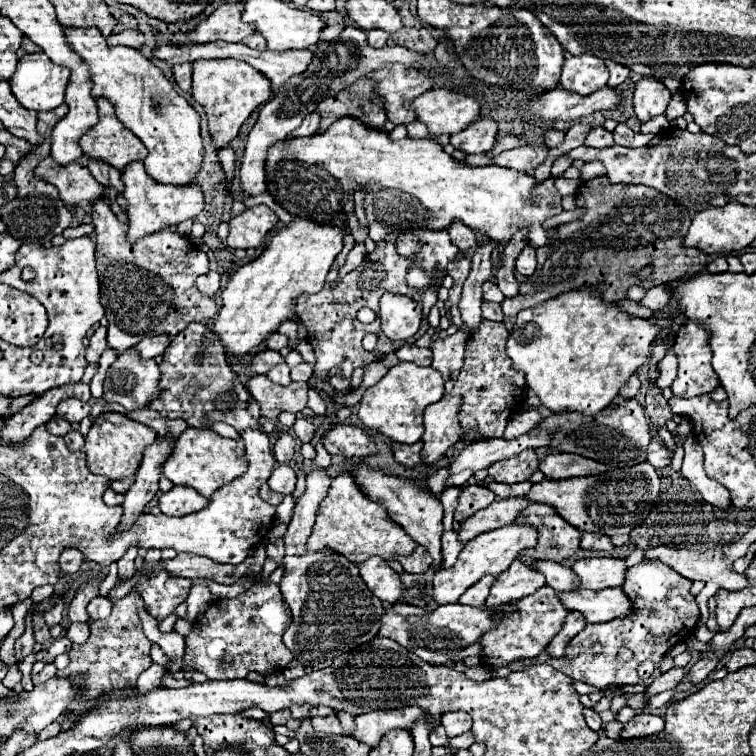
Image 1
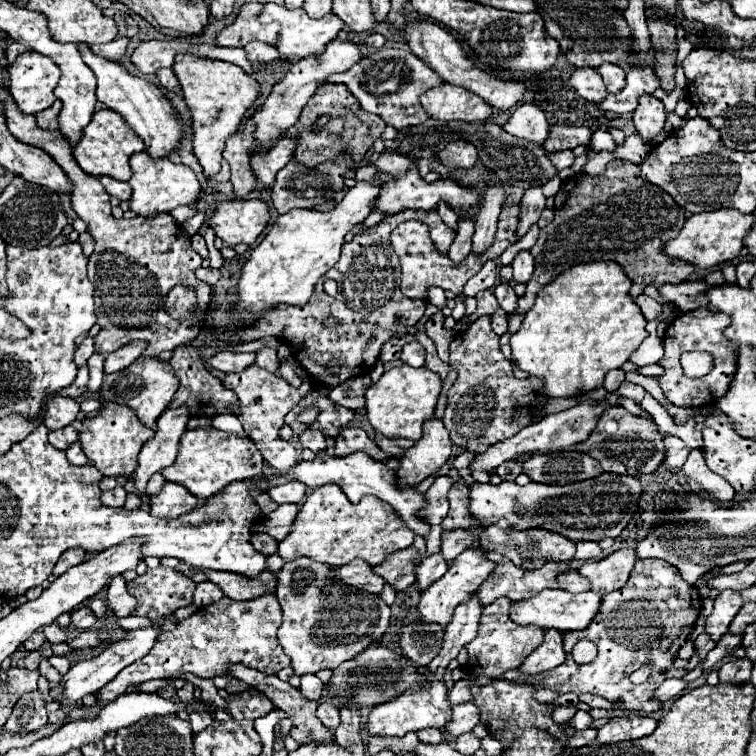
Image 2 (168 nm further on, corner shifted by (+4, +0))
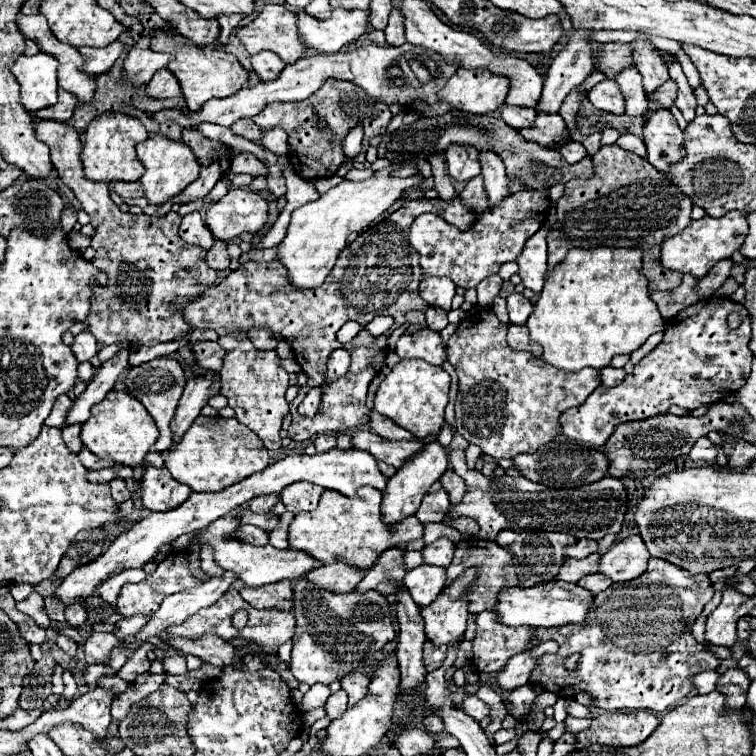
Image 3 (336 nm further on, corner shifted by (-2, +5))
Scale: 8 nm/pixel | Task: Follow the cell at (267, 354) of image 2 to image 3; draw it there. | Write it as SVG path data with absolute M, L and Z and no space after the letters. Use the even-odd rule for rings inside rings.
M252 329L252 331L248 333L248 337L250 337L250 341L254 343L254 347L260 349L260 351L274 351L276 345L278 345L274 333L268 331L268 329Z

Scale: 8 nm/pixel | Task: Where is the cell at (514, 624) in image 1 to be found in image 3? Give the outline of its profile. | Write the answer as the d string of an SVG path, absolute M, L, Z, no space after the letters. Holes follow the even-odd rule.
M494 609L484 611L484 613L480 613L480 619L478 619L478 615L474 619L476 619L476 637L474 637L472 663L478 673L500 673L512 655L526 651L528 645L536 639L536 627L526 627L526 625L508 627L508 625L500 623L498 613Z

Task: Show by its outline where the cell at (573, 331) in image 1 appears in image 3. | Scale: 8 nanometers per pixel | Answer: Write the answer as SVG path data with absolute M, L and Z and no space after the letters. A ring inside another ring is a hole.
M574 249L548 275L544 289L526 321L530 339L542 345L540 359L576 373L584 367L596 371L610 365L614 355L636 351L666 323L650 299L648 281L640 271L642 255L636 249Z

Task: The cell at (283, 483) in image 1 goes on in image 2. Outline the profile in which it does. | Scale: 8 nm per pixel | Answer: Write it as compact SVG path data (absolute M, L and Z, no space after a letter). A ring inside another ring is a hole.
M288 482L282 486L270 488L268 494L276 504L300 504L306 496L306 486L302 482Z

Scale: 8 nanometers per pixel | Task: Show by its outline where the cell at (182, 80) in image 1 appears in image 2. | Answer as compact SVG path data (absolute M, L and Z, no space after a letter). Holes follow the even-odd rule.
M162 68L158 74L158 80L160 80L160 84L164 86L164 88L168 88L168 90L174 90L174 92L178 92L180 88L180 84L178 84L178 80L176 80L176 76L174 76L174 72L172 72L172 68Z

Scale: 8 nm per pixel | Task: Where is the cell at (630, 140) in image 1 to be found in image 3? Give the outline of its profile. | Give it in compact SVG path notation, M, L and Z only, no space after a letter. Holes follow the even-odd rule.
M668 79L666 83L662 83L654 93L648 93L648 103L654 107L654 105L660 105L660 107L666 107L670 109L676 100L676 83L672 79Z

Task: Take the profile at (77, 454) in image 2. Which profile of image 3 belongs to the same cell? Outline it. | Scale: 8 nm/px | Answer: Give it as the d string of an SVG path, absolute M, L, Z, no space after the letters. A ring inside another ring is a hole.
M86 447L78 453L78 457L80 457L80 461L82 461L88 469L104 469L104 467L112 467L112 465L114 465L114 461L104 461L104 459L96 457L94 453L90 453Z

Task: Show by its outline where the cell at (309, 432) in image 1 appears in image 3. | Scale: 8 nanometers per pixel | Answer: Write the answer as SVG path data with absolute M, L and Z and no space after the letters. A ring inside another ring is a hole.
M318 435L318 437L314 439L314 445L316 445L316 451L334 449L334 447L336 447L336 435Z

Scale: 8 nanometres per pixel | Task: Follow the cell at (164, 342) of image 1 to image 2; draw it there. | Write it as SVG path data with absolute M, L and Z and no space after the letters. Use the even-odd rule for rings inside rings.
M132 340L130 344L126 344L126 348L118 348L118 352L110 352L110 356L106 356L106 362L104 362L104 372L112 374L118 370L124 370L144 352L144 348L146 348L144 342Z

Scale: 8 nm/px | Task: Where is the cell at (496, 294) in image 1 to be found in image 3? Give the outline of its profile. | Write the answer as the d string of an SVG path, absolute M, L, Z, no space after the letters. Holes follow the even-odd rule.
M496 297L494 303L492 303L492 311L496 313L496 317L502 321L502 323L508 323L508 311L506 311L506 301L504 297Z

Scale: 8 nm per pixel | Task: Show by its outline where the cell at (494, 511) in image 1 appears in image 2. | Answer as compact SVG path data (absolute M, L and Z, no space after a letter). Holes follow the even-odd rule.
M472 526L468 530L450 530L450 532L444 532L442 534L442 548L440 548L442 558L448 564L452 564L454 558L472 544L474 534L482 534L482 532L484 532L484 528L478 528L478 526Z

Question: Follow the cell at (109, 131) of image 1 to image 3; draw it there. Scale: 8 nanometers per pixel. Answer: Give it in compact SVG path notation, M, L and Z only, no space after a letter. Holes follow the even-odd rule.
M102 113L84 131L84 147L80 159L84 163L84 175L90 181L138 181L144 173L144 165L136 157L136 145L148 139L148 131L142 121L124 113Z

